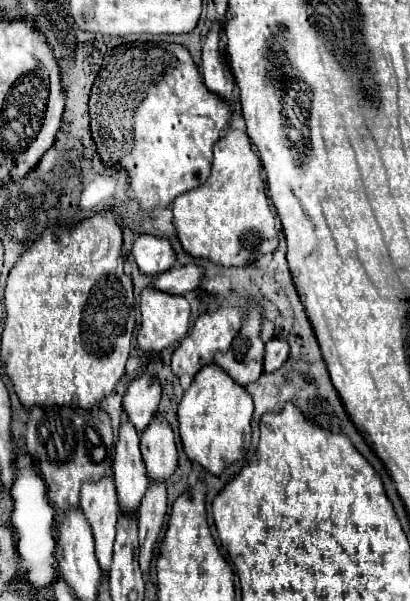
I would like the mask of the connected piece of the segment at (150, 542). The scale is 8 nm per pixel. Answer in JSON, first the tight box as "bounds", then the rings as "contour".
{"bounds":[138,482,166,576],"contour":[[[150,482],[144,498],[138,506],[138,522],[140,522],[140,568],[144,576],[148,574],[148,566],[152,560],[152,550],[156,546],[158,534],[162,530],[166,514],[166,484],[164,482]]]}

